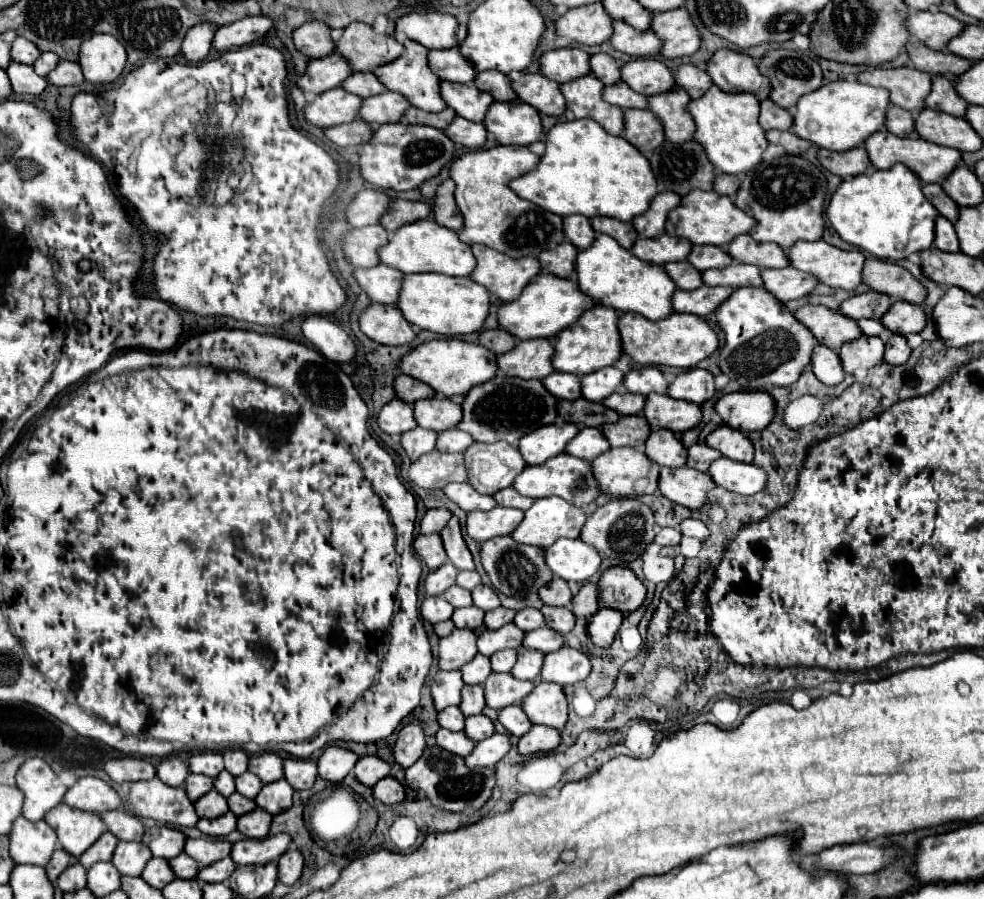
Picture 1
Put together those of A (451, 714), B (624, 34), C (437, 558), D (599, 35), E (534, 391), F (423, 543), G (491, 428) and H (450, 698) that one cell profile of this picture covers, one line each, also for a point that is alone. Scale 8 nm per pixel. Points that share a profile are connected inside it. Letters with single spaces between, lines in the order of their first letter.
A
B
C F
D
E G
H

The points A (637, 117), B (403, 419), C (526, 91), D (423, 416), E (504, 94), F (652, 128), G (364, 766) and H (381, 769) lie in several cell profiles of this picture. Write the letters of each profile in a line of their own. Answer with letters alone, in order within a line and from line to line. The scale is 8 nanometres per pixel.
A F
B
C
D
E
G H

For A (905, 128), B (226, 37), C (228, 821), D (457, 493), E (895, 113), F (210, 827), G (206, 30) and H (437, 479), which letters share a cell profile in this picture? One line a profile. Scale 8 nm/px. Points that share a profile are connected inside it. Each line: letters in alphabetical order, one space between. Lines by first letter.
A E
B
C F
D
G
H

